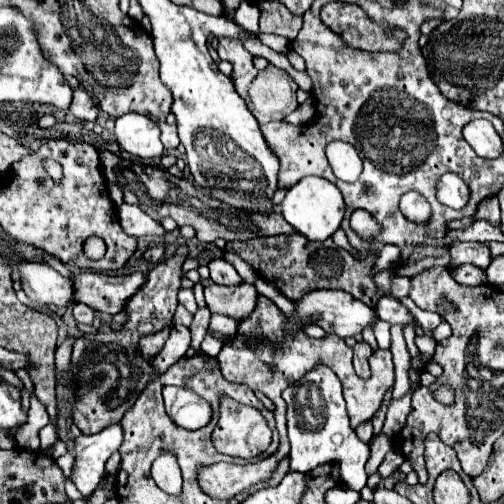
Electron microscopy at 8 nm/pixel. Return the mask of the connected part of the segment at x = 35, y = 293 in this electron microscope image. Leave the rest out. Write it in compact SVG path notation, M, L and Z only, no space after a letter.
M20 261L20 273L22 273L22 289L24 293L38 301L40 305L68 305L72 295L72 279L62 277L56 269L34 263L34 261Z

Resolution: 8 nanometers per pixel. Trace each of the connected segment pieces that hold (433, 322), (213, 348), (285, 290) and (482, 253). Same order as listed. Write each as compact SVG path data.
M404 297L399 301L414 314L416 321L426 331L432 331L442 321L439 314L418 308L409 297Z
M207 334L201 343L200 349L211 357L217 357L222 346L223 343L219 339Z
M300 233L294 235L274 235L274 237L254 237L250 241L230 241L230 247L236 255L240 255L260 279L268 279L276 285L276 289L288 299L302 299L308 291L316 289L342 289L364 301L366 305L374 305L382 295L378 295L374 281L370 277L372 261L356 261L346 249L336 247L332 239L314 243L304 239Z
M454 241L450 245L450 263L446 265L448 271L454 271L458 265L478 265L478 267L488 267L492 255L488 243L480 241Z

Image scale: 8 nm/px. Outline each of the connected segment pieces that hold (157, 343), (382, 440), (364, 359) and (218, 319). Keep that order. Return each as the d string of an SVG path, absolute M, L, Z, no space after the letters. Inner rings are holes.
M164 327L164 331L156 331L156 335L144 335L144 339L140 339L140 357L152 361L160 353L168 337L170 337L170 327Z
M379 435L371 444L371 456L368 459L368 467L366 467L366 471L368 471L368 475L372 475L372 473L376 473L376 469L378 469L378 465L382 463L382 459L384 459L384 455L388 453L392 449L392 445L390 439L386 435Z
M358 341L354 345L354 371L356 371L356 375L360 375L360 379L368 379L368 375L370 375L370 367L368 367L370 355L372 355L372 351L364 341Z
M213 314L209 323L209 331L224 336L234 336L238 325L238 321L230 317Z

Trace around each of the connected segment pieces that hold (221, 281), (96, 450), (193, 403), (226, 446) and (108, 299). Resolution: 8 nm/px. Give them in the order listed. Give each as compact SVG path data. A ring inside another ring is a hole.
M212 259L208 263L208 269L210 269L210 279L218 285L236 285L236 283L242 283L240 275L236 273L236 269L224 261L224 259Z
M116 423L96 435L80 435L74 441L76 441L74 447L76 461L72 481L76 483L78 491L86 497L104 479L106 471L102 471L102 465L112 453L120 449L120 443L124 441L124 429L120 423Z
M170 387L172 397L164 397L168 415L188 415L188 417L172 417L172 421L184 429L200 429L210 421L212 409L210 405L198 397L196 393L180 387Z
M228 395L220 397L220 417L212 431L212 443L214 443L216 451L220 451L228 457L236 457L236 459L254 459L270 445L270 439L272 439L272 431L268 429L260 411L256 411L248 405L236 403L234 399L228 399Z
M85 272L74 277L73 303L82 303L94 307L96 311L116 315L120 313L120 307L138 291L138 287L144 283L144 273L134 275L104 275L104 273Z

